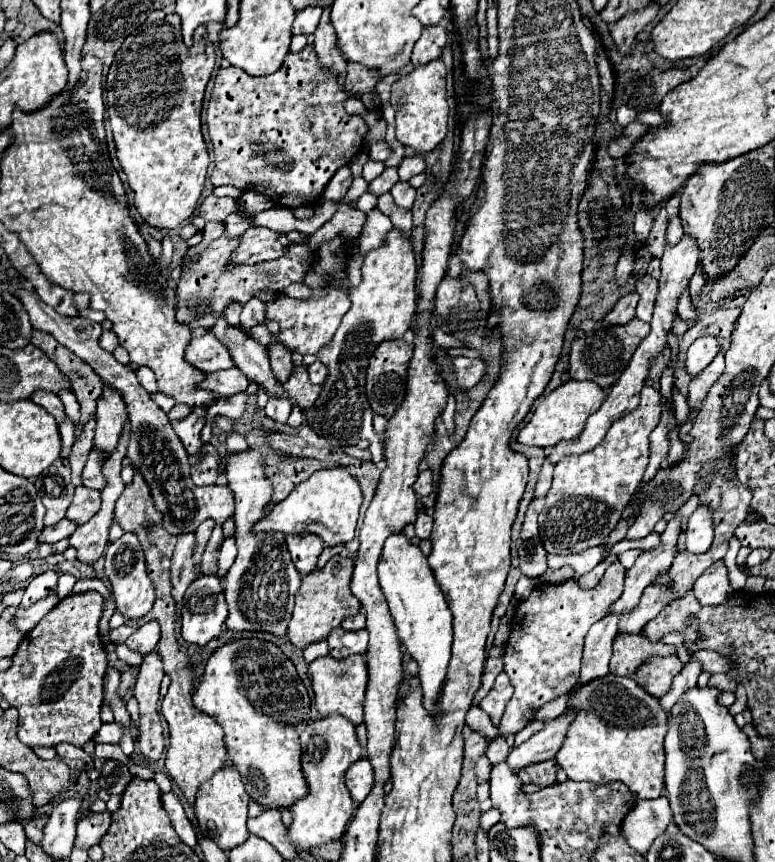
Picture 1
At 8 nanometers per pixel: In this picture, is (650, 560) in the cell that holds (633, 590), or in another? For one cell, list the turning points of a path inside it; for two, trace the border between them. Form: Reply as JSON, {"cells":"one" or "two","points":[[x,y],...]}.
{"cells":"one","points":[[648,575]]}

